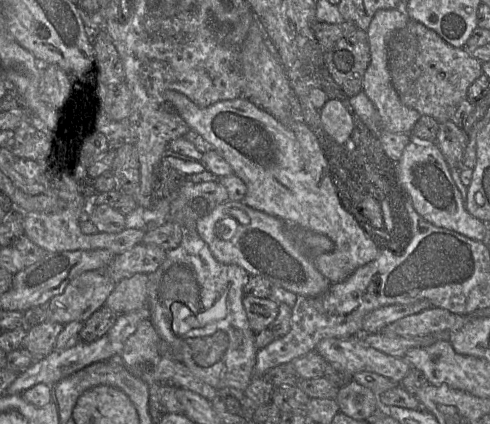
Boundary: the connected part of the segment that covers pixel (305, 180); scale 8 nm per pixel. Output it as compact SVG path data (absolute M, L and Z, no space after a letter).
M165 91L163 96L175 108L190 130L199 133L209 142L232 167L234 174L246 184L247 194L243 204L276 217L287 224L323 234L333 241L333 251L323 253L313 259L316 269L331 284L345 281L359 267L378 257L380 250L375 242L356 218L343 207L319 140L301 119L295 119L289 125L285 125L245 97L220 101L207 108L200 108L185 95L176 91Z

